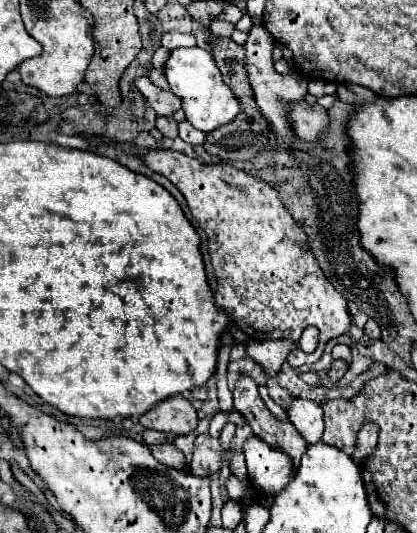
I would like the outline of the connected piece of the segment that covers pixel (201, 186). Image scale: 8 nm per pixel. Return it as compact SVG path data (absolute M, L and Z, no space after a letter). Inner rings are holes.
M148 150L140 160L154 172L166 176L186 198L192 216L198 220L200 228L208 236L208 252L212 258L214 274L218 280L216 288L216 306L230 316L230 320L252 340L258 338L286 338L296 342L296 338L302 336L306 326L316 326L320 330L320 342L318 348L312 354L306 354L298 346L288 354L290 366L304 366L314 364L320 360L324 344L340 336L350 326L350 314L344 296L324 278L312 250L308 244L306 232L298 226L298 222L292 218L288 208L284 206L280 192L244 170L236 170L234 166L210 166L202 164L196 158L188 158L182 152L174 150Z

